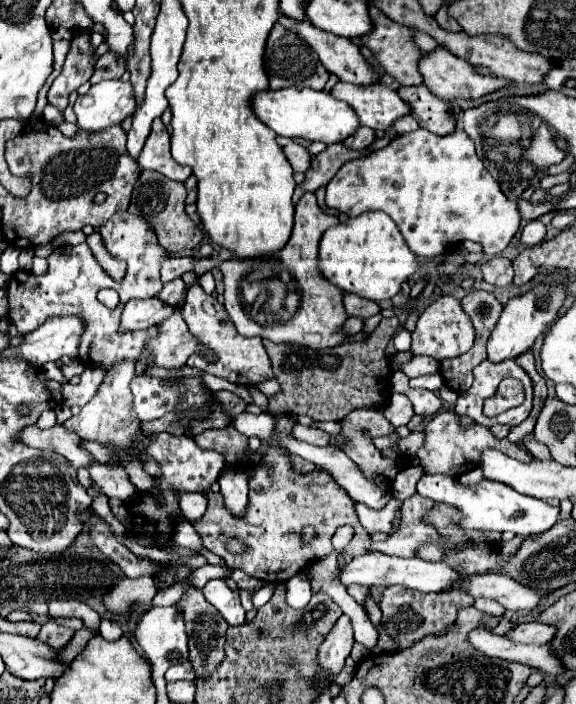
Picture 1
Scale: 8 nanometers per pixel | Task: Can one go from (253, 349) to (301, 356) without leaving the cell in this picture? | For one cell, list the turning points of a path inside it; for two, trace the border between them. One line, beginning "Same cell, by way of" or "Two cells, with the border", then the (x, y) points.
Two cells, with the border (263, 340), (264, 347), (266, 348), (266, 353), (268, 354), (268, 357), (271, 361), (274, 378)

